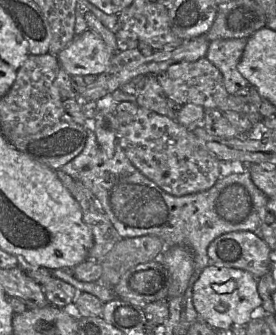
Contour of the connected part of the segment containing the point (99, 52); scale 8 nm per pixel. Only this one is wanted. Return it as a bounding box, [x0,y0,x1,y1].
[57,29,114,76]

